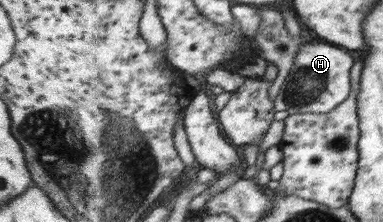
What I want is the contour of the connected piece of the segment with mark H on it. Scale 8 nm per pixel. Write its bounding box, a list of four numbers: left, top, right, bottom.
[274,42,356,114]

